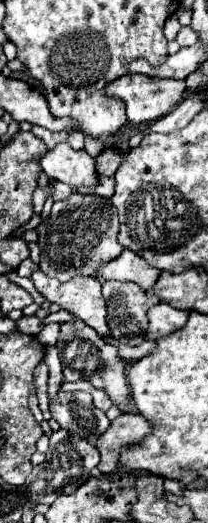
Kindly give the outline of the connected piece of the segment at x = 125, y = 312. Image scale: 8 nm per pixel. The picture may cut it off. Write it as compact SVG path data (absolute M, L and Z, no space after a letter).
M104 281L102 293L108 311L108 339L130 347L140 345L146 339L146 311L162 299L148 297L142 287L128 281Z

